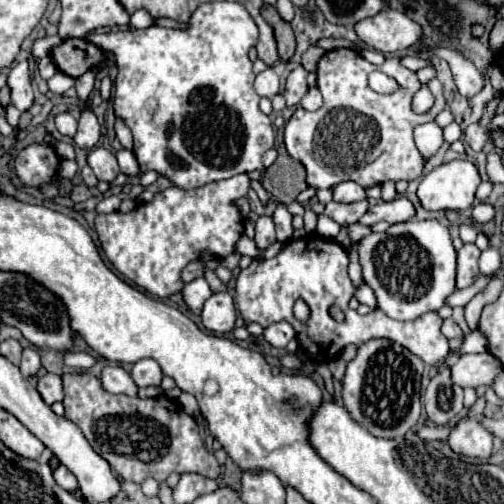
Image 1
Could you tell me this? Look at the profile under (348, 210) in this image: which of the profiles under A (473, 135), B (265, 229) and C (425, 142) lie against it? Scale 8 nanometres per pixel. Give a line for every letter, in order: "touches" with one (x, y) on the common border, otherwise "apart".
A: apart
B: apart
C: apart

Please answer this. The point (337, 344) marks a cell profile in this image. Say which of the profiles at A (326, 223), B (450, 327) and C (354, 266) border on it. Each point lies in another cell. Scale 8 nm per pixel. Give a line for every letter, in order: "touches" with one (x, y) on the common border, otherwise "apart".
A: touches (323, 236)
B: touches (441, 331)
C: touches (347, 267)

